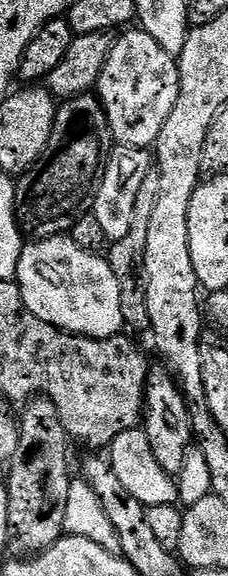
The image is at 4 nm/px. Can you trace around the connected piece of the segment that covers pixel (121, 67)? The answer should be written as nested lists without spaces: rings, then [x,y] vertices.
[[[127,30],[111,45],[109,62],[101,70],[97,95],[111,127],[111,138],[125,148],[150,149],[161,134],[163,120],[177,106],[179,61],[169,55],[149,33]]]

